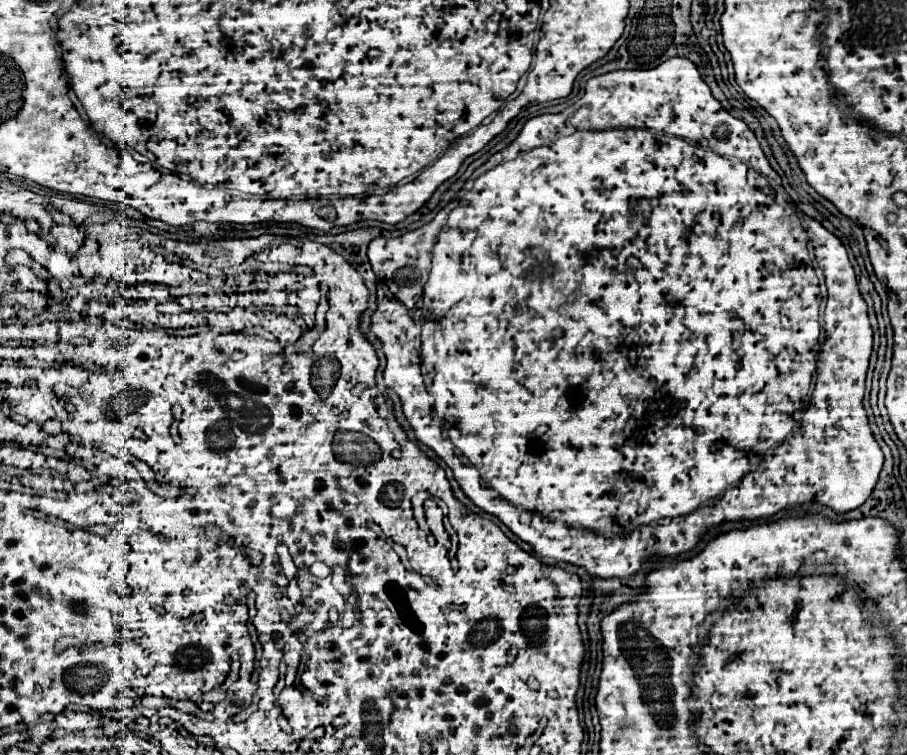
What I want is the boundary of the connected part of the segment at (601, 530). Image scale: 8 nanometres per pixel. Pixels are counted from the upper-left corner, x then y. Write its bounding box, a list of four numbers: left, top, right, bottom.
[368,57,884,581]

